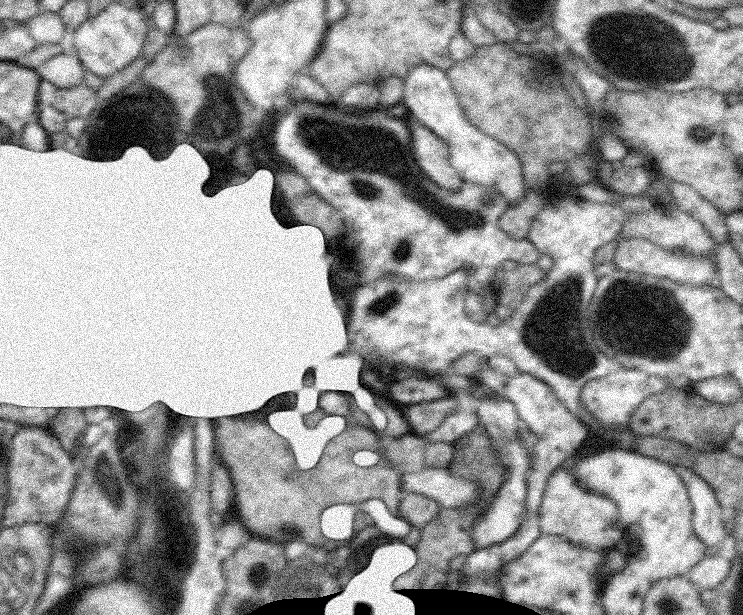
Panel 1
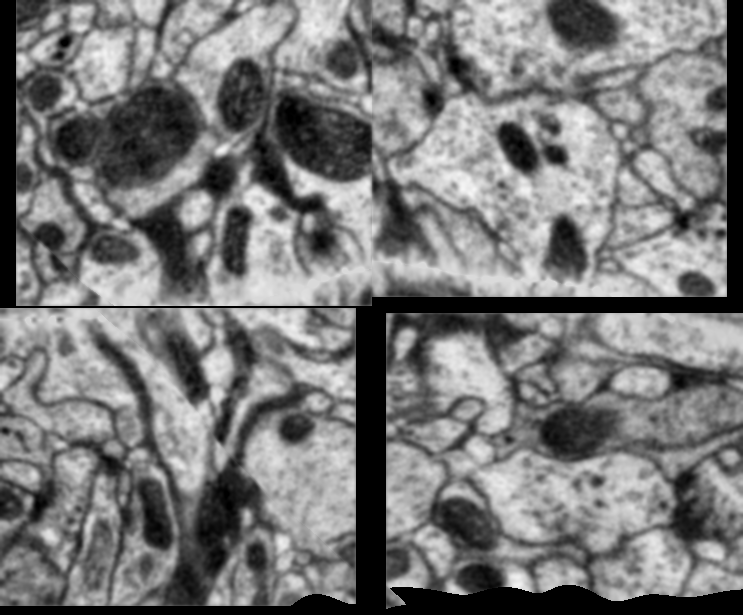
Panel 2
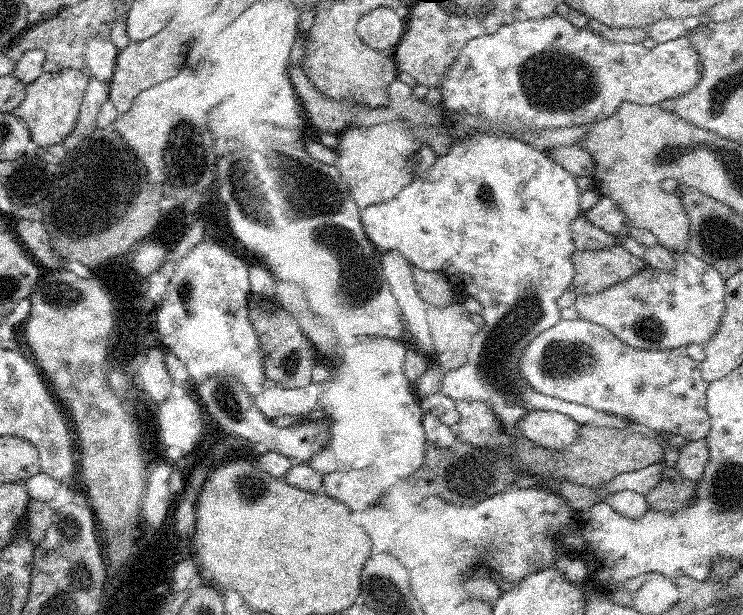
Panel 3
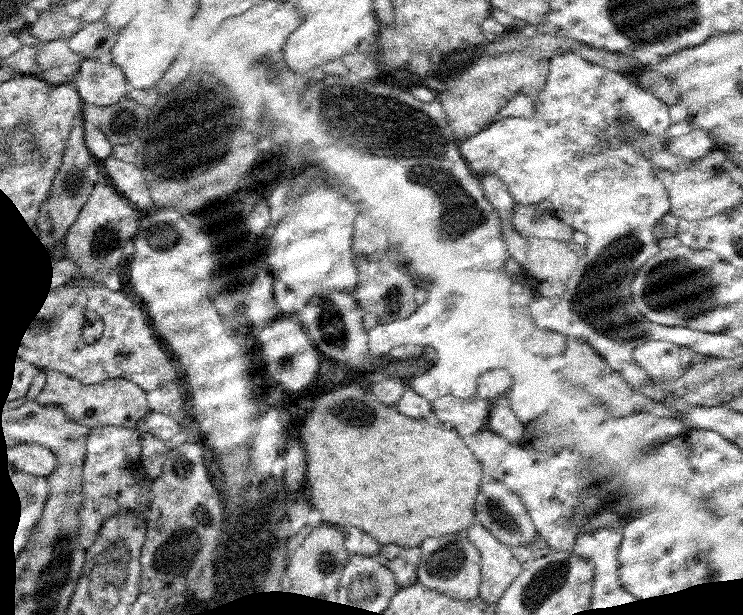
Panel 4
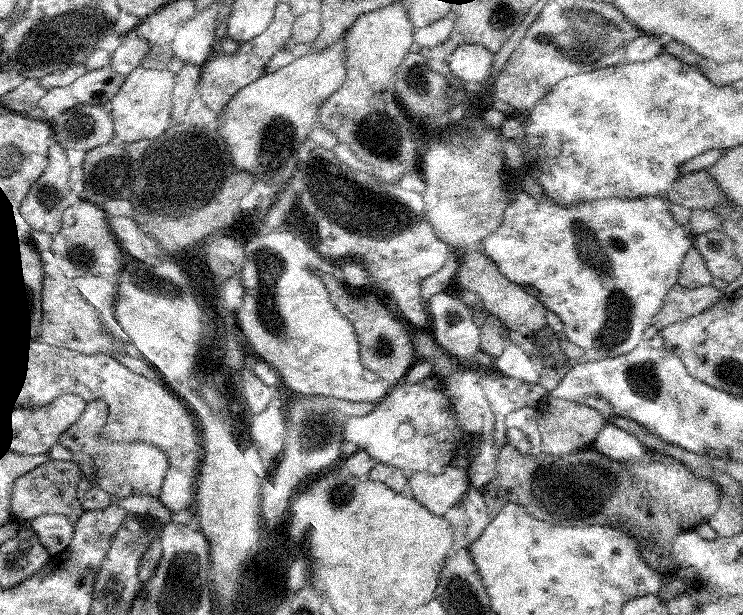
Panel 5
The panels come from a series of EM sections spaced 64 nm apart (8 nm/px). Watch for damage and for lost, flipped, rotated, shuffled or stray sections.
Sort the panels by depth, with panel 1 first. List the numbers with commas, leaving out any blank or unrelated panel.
1, 4, 3, 2, 5

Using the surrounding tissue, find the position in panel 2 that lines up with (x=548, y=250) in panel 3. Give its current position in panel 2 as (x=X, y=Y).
(x=584, y=199)

